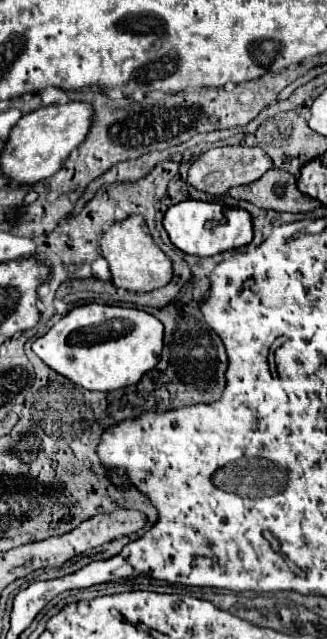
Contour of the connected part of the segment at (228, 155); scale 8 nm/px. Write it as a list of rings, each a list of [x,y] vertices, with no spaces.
[[[241,145],[239,147],[217,147],[217,149],[203,153],[191,165],[191,169],[187,173],[187,183],[193,189],[219,197],[219,195],[225,195],[231,187],[249,185],[249,183],[261,179],[271,167],[273,167],[273,163],[269,161],[269,155],[263,153],[259,147],[241,147]]]

